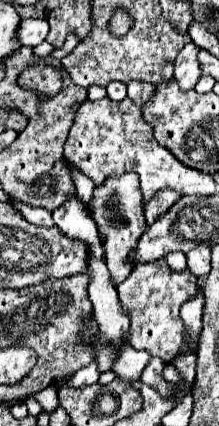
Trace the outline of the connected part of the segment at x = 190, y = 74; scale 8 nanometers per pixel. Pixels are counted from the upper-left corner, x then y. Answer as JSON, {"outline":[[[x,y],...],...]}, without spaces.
{"outline":[[[187,43],[181,49],[181,53],[177,55],[177,61],[175,61],[175,79],[177,79],[179,87],[185,89],[185,91],[193,89],[197,79],[201,77],[197,53],[199,53],[197,45],[195,43]]]}

